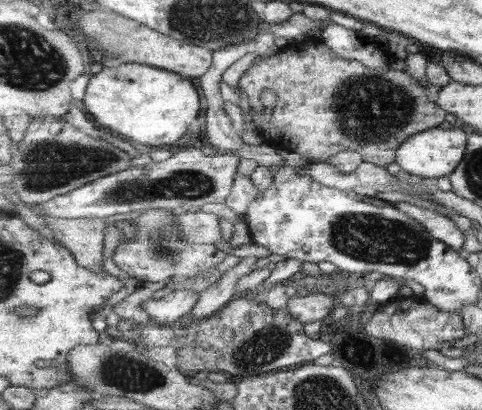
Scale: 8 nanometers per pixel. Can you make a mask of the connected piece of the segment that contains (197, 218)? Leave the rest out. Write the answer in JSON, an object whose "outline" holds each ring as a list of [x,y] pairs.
{"outline":[[[201,211],[186,212],[177,215],[177,228],[185,242],[202,242],[203,244],[223,241],[222,227],[218,215]]]}

